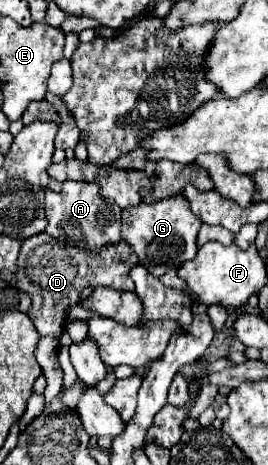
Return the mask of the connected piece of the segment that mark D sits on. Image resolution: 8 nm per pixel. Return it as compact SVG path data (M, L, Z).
M40 232L28 240L22 242L22 250L18 256L18 272L16 272L16 286L30 294L32 298L32 310L28 316L32 318L36 330L40 332L40 342L36 348L36 360L42 366L42 374L48 380L48 386L44 390L46 404L52 402L52 398L62 390L62 368L58 364L58 344L62 336L62 326L66 324L66 312L70 306L78 302L78 294L86 286L110 286L116 290L132 290L134 282L128 274L130 266L136 264L136 252L128 242L120 240L116 244L104 246L100 252L82 250L78 246L70 246L66 242L60 242L46 232Z

